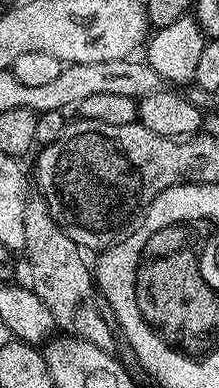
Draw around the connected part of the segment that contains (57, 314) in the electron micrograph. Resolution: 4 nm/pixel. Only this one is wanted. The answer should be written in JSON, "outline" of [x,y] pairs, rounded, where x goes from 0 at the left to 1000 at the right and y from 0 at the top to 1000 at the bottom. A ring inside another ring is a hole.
{"outline":[[[151,508],[119,521],[105,549],[105,665],[132,675],[128,737],[169,758],[178,776],[215,786],[247,835],[301,866],[333,866],[388,881],[416,881],[438,897],[489,907],[530,907],[539,876],[516,874],[521,845],[493,843],[434,796],[434,765],[452,758],[434,737],[434,709],[370,670],[374,639],[352,634],[233,559],[205,521]]]}

